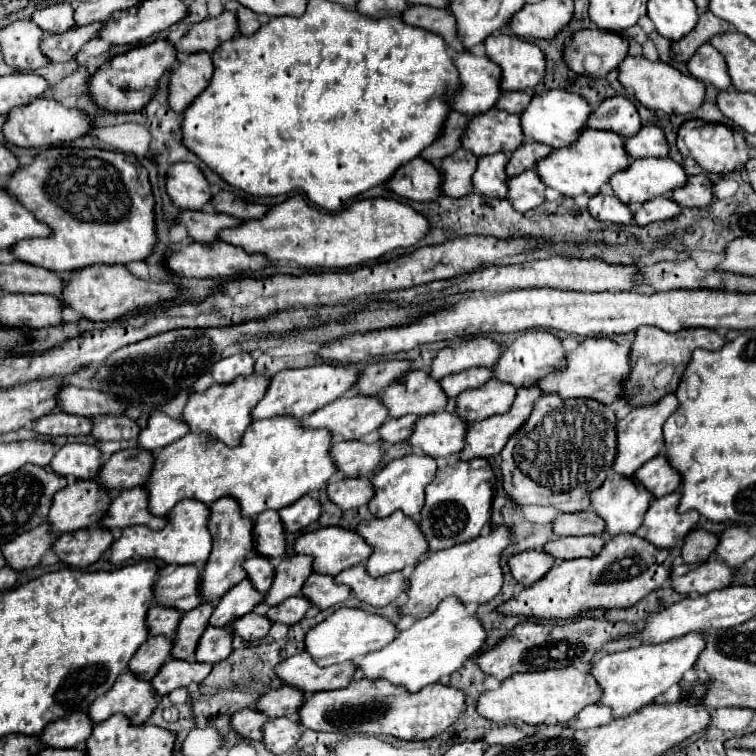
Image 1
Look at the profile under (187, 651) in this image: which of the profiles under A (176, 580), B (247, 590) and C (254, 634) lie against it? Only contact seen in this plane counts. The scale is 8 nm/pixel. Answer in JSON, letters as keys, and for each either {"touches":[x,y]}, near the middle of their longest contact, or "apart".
{"A":{"touches":[194,607]},"B":{"touches":[210,616]},"C":"apart"}

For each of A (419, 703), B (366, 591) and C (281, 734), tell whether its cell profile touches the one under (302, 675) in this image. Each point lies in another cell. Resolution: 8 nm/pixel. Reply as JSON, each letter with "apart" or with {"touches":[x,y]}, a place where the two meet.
{"A":{"touches":[335,688]},"B":"apart","C":"apart"}

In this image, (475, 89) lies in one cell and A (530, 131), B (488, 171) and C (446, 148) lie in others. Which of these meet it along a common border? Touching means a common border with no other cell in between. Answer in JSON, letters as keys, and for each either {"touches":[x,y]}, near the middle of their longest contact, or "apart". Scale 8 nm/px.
{"A":"apart","B":"apart","C":{"touches":[459,112]}}

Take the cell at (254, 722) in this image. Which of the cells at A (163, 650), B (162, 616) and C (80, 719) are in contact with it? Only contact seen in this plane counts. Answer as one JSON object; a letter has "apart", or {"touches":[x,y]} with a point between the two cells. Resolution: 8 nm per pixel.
{"A":"apart","B":"apart","C":"apart"}

